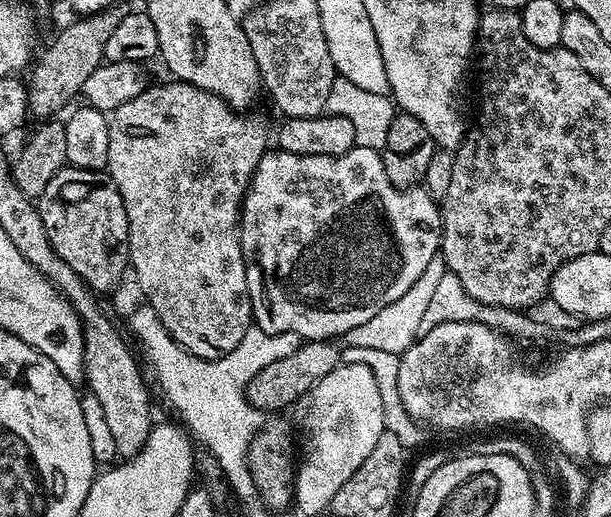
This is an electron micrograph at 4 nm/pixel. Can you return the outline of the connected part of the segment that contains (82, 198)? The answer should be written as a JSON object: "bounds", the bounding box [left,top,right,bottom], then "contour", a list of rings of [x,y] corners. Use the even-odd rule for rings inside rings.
{"bounds":[37,165,129,294],"contour":[[[67,165],[57,171],[57,175],[53,175],[53,179],[49,179],[49,184],[45,187],[45,191],[37,199],[39,214],[41,215],[41,223],[45,223],[45,235],[49,235],[49,243],[53,245],[53,251],[57,251],[57,255],[69,265],[73,267],[73,271],[77,271],[80,279],[94,291],[96,294],[107,293],[119,280],[123,277],[123,272],[128,272],[129,258],[129,219],[125,215],[125,203],[121,199],[121,191],[117,191],[117,187],[113,183],[113,179],[106,172],[98,169],[78,169],[72,165]]]}

